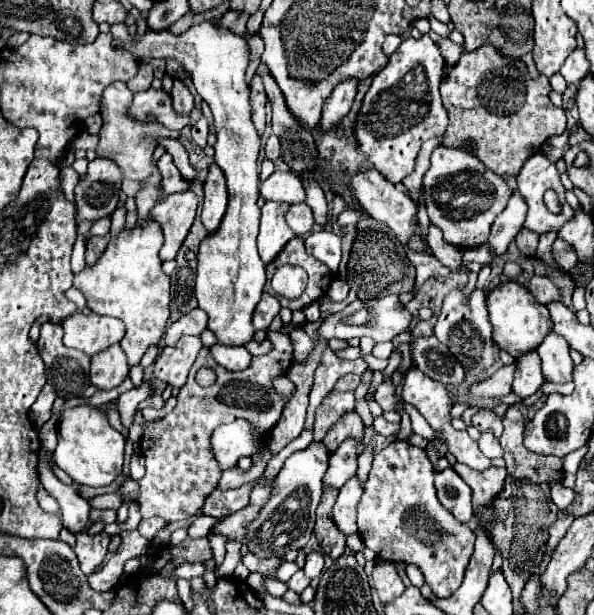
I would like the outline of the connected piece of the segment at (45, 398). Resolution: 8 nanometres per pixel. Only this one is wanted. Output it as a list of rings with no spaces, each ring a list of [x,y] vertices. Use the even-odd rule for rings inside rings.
[[[44,385],[44,389],[40,391],[36,403],[30,407],[30,413],[28,413],[30,421],[32,421],[36,427],[42,427],[42,425],[50,419],[54,401],[56,401],[56,393],[54,393],[54,389],[52,389],[50,385]]]

